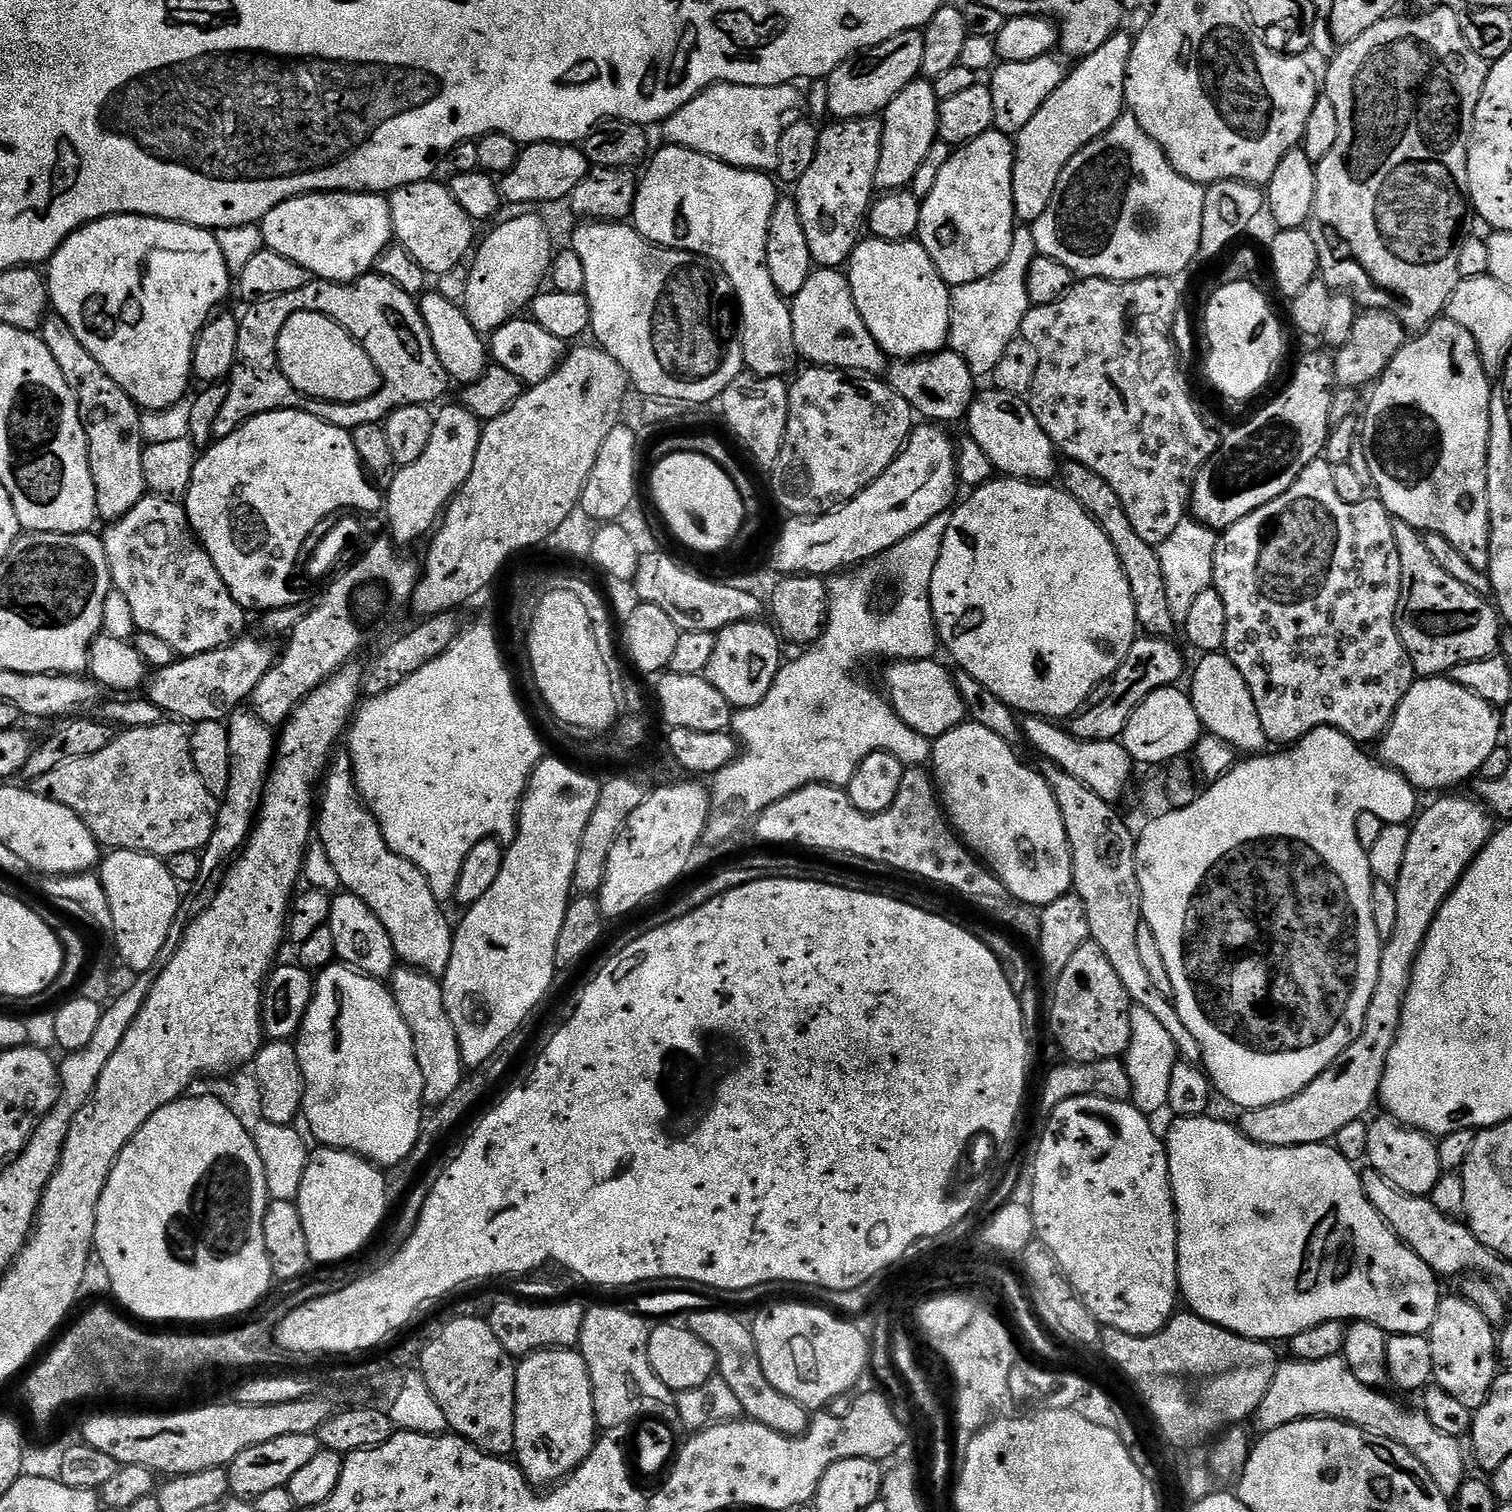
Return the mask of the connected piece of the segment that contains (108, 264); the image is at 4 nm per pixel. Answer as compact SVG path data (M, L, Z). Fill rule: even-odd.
M107 216L101 220L95 220L93 224L87 224L85 228L78 229L64 239L60 249L53 254L51 260L47 261L46 279L48 298L55 315L64 319L66 326L70 326L70 330L74 330L78 342L82 342L82 346L86 346L86 350L94 354L98 366L102 366L102 370L106 370L106 374L110 374L110 378L114 378L114 382L118 382L118 386L122 386L122 390L130 394L136 407L150 412L166 410L189 395L188 383L193 383L194 380L192 355L196 339L199 338L204 325L213 319L217 311L215 308L227 298L228 291L231 288L233 291L234 288L234 276L228 271L226 258L219 249L217 237L209 229L179 224L176 220L159 220L153 216Z

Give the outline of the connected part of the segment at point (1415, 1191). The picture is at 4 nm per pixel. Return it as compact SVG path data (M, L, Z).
M1387 1114L1381 1117L1381 1120L1373 1119L1368 1125L1370 1135L1366 1141L1367 1163L1398 1190L1411 1196L1431 1197L1434 1182L1438 1182L1442 1174L1436 1149L1437 1141L1416 1128L1407 1128Z

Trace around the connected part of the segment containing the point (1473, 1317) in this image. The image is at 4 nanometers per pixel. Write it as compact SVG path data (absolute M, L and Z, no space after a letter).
M1445 1295L1427 1338L1432 1351L1432 1380L1435 1387L1462 1402L1462 1406L1473 1410L1481 1408L1498 1375L1498 1332L1486 1314L1465 1300L1463 1295Z

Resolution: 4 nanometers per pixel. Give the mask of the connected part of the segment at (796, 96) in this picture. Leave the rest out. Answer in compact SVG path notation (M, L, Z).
M716 84L699 92L682 110L670 114L662 122L664 136L669 145L689 148L698 154L720 160L735 168L771 173L778 162L778 142L786 123L784 115L801 107L802 92L792 84L779 84L769 88Z

